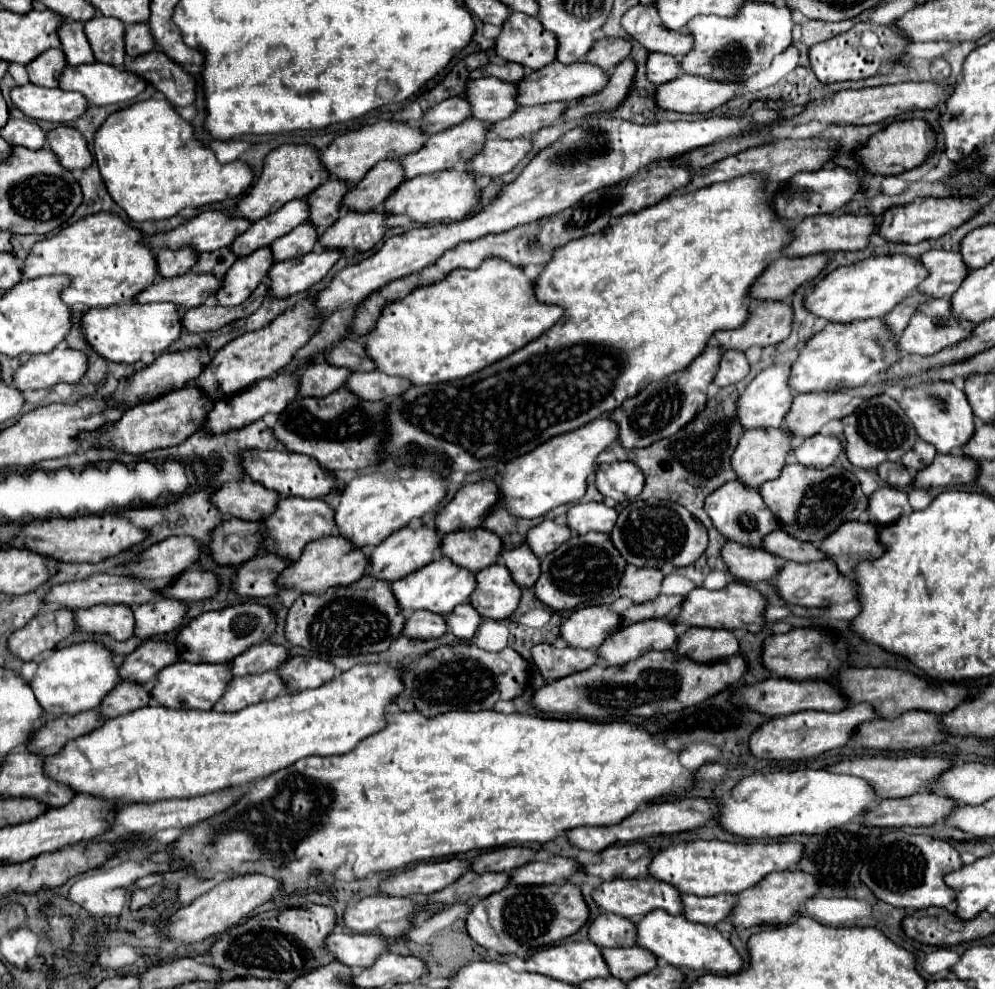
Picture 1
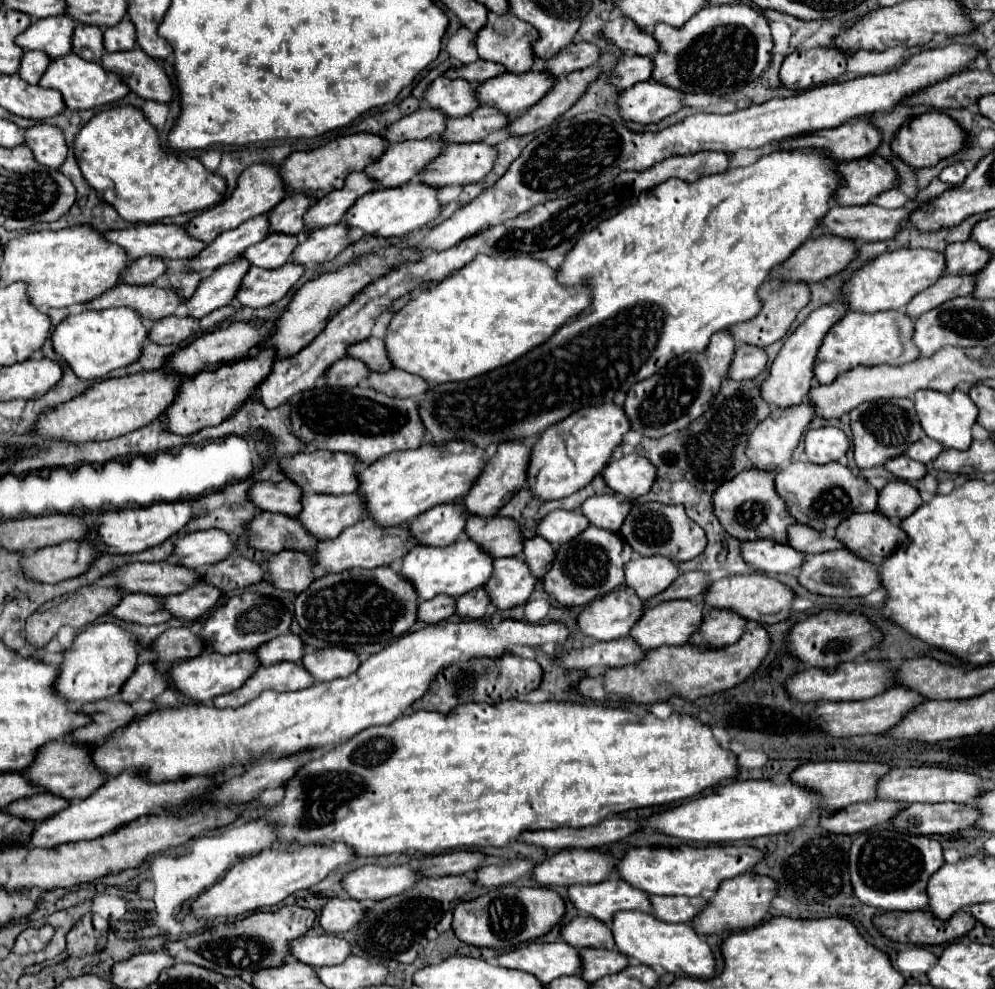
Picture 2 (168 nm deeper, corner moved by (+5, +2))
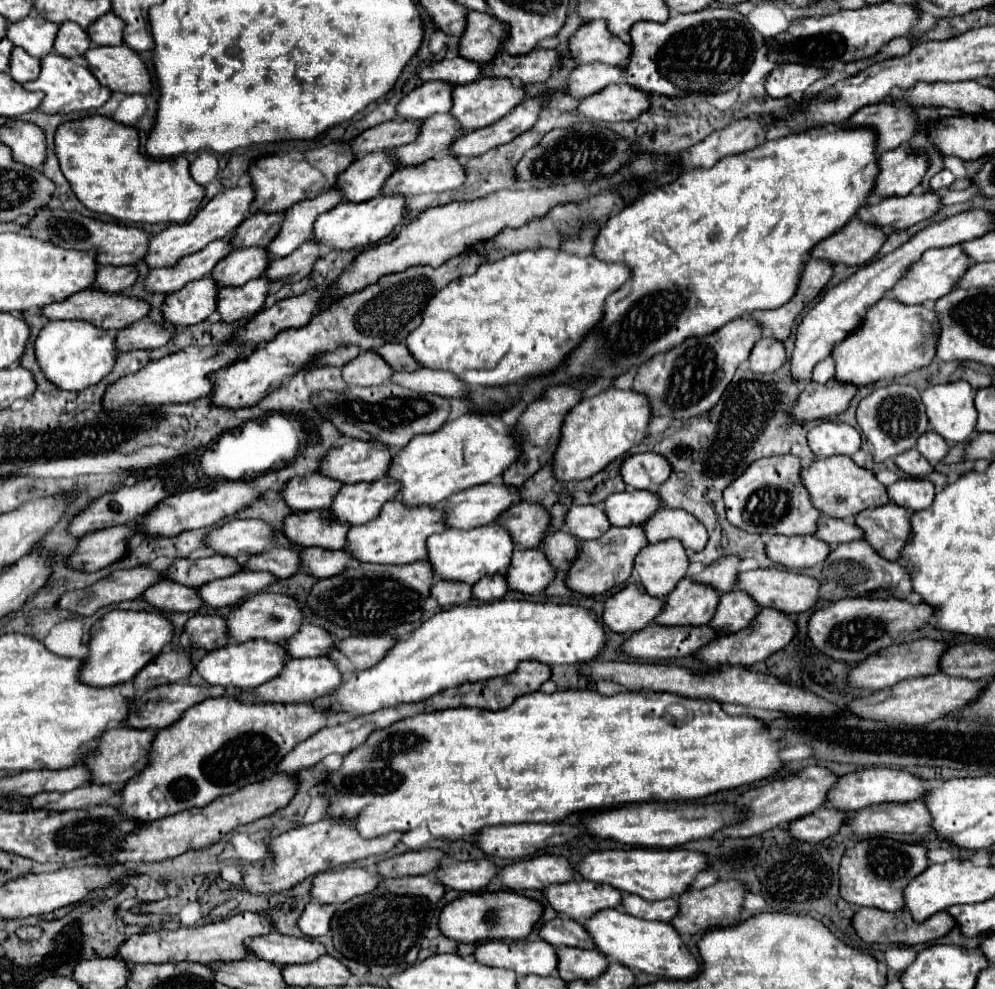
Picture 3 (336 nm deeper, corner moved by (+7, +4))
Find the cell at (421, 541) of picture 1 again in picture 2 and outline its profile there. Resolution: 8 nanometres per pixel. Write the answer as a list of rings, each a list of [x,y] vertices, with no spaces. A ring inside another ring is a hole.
[[[444,504],[434,506],[418,520],[410,524],[412,534],[418,538],[418,544],[426,546],[448,546],[460,538],[464,538],[466,520],[470,512],[464,512],[460,504]]]

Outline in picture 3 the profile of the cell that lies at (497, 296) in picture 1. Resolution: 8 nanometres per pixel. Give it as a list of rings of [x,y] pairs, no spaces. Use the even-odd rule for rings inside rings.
[[[532,250],[532,254],[528,254],[528,252],[510,254],[496,260],[496,262],[480,264],[474,274],[452,280],[444,290],[436,292],[434,298],[424,308],[420,326],[408,334],[406,346],[408,346],[410,354],[414,356],[414,360],[420,366],[432,368],[432,370],[448,370],[448,372],[456,374],[458,380],[462,380],[468,388],[474,388],[474,386],[502,386],[502,384],[524,382],[524,378],[534,378],[540,372],[544,374],[544,370],[552,370],[552,366],[556,366],[556,362],[560,362],[560,358],[564,358],[564,354],[568,354],[568,350],[572,350],[572,346],[576,346],[576,342],[580,342],[580,338],[602,318],[602,306],[604,306],[606,296],[612,294],[614,290],[618,290],[628,278],[630,278],[630,268],[626,264],[606,264],[606,262],[594,258],[594,256],[584,256],[582,258],[582,256],[566,254],[564,250],[536,250],[536,252]]]

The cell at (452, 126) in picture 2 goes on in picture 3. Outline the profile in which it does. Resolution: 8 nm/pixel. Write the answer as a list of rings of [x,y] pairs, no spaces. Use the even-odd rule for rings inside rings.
[[[436,114],[424,120],[422,132],[416,138],[416,142],[394,148],[392,154],[400,158],[400,166],[420,164],[430,158],[442,158],[444,154],[448,154],[454,140],[462,134],[464,130],[452,114]]]

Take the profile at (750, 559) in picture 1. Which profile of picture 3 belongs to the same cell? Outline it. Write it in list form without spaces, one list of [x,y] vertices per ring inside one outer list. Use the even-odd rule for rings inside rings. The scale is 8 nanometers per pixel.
[[[770,536],[766,542],[766,556],[788,570],[820,566],[830,554],[830,546],[814,536]]]

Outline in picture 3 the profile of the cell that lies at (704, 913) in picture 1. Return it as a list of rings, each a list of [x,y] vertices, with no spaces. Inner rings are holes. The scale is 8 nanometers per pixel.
[[[624,894],[622,900],[624,912],[644,918],[644,920],[660,920],[660,922],[670,922],[678,914],[678,900],[666,898],[666,900],[644,900],[636,894]]]

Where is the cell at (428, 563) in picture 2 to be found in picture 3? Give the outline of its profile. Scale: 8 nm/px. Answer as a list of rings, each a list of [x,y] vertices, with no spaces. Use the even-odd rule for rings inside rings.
[[[490,524],[474,530],[444,530],[440,534],[432,534],[426,542],[426,548],[428,548],[428,562],[438,580],[466,582],[472,586],[480,578],[504,572],[510,566],[514,542],[510,534],[504,532],[504,528]]]

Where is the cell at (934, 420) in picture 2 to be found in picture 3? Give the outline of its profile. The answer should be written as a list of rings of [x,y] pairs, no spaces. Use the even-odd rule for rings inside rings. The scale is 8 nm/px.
[[[956,380],[932,384],[922,392],[926,416],[936,434],[944,440],[966,442],[976,426],[974,390],[968,382]]]

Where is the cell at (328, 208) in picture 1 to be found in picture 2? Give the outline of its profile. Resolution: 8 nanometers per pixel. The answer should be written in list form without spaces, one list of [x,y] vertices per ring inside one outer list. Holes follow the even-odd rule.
[[[292,194],[286,196],[280,204],[276,204],[266,216],[270,220],[270,232],[282,232],[282,234],[300,234],[304,224],[302,216],[308,210],[308,206],[314,200],[304,194]]]

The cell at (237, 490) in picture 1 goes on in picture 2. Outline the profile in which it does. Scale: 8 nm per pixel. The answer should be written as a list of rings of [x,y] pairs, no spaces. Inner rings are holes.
[[[284,478],[280,482],[256,482],[250,490],[250,500],[262,512],[280,512],[286,516],[296,516],[300,512],[302,490],[296,488],[292,480]]]

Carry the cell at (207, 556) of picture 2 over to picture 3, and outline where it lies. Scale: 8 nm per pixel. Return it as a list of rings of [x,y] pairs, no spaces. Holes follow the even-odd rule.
[[[230,520],[224,526],[212,528],[204,536],[204,544],[216,554],[234,560],[246,560],[260,554],[272,542],[272,528],[262,520]]]

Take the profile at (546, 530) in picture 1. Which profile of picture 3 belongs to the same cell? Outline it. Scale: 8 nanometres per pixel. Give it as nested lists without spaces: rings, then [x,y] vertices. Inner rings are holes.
[[[572,506],[564,518],[566,530],[578,540],[600,538],[608,528],[608,518],[600,506]]]

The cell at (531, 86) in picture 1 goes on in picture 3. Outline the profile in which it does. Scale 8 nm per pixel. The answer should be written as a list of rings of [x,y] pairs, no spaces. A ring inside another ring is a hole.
[[[480,76],[478,80],[472,80],[462,86],[454,86],[454,106],[450,110],[452,116],[462,124],[464,130],[484,128],[492,122],[506,116],[514,106],[518,106],[526,98],[524,86],[520,86],[518,80],[512,78],[492,78],[492,76]]]

